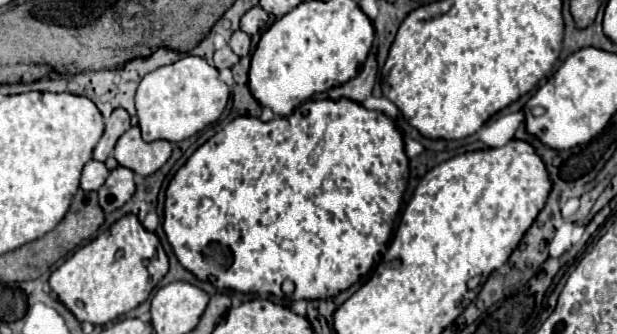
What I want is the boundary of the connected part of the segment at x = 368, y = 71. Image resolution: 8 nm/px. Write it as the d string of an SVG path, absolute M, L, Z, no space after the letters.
M369 54L369 58L365 60L365 66L359 70L359 74L349 80L347 84L343 86L337 86L337 88L331 88L329 90L329 98L331 100L339 100L339 98L349 98L349 100L355 100L355 102L363 102L371 96L371 90L373 90L373 84L375 84L375 76L377 76L377 62L375 62L375 54Z

